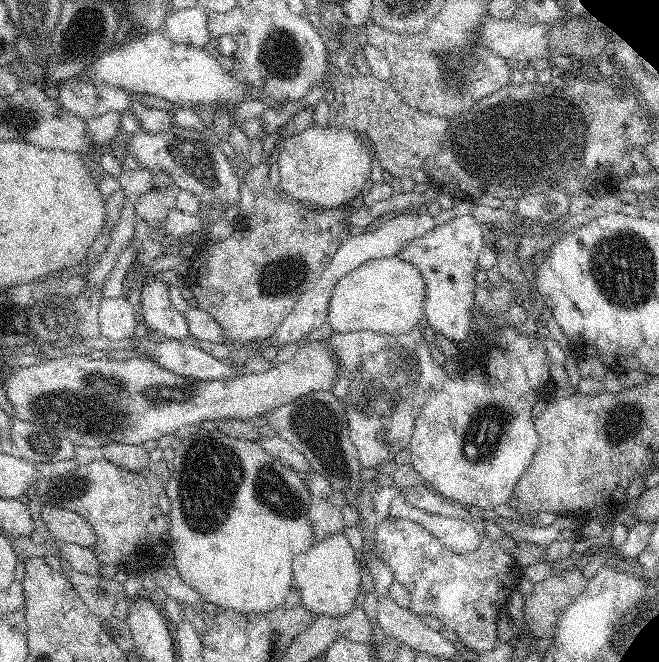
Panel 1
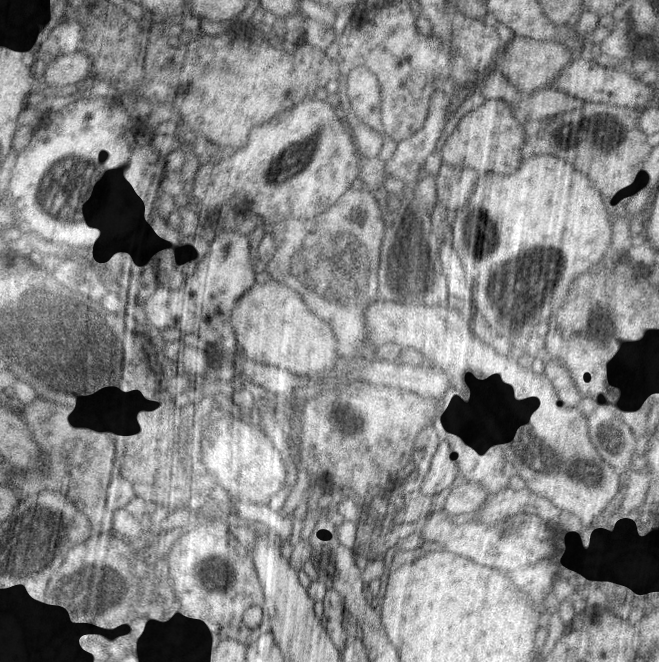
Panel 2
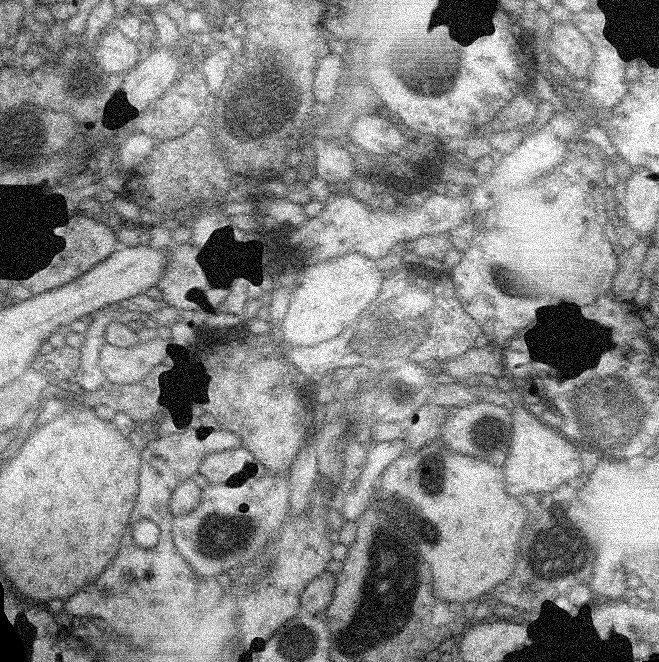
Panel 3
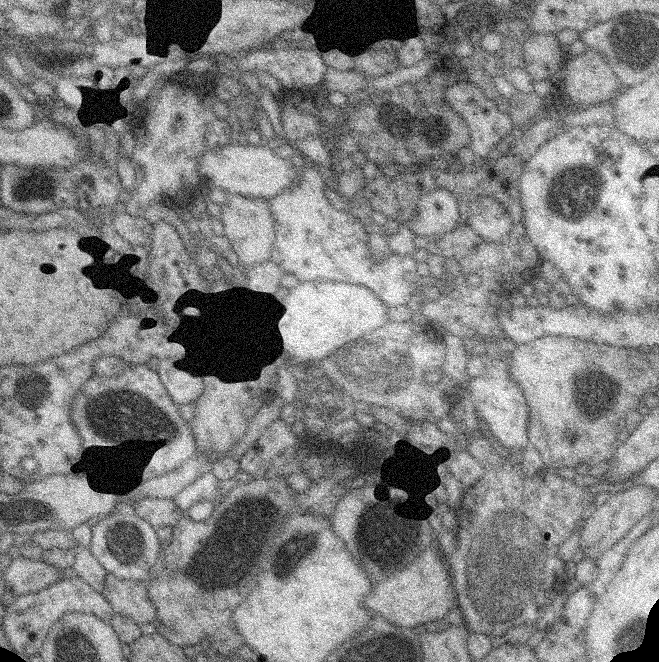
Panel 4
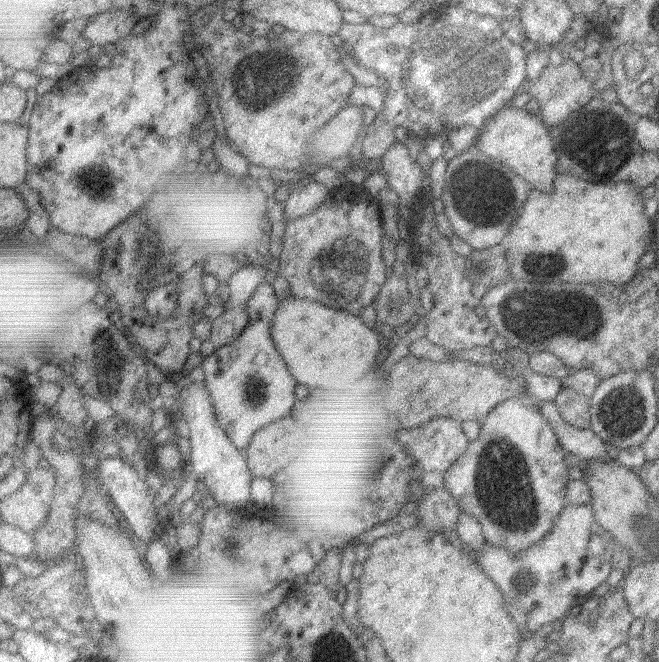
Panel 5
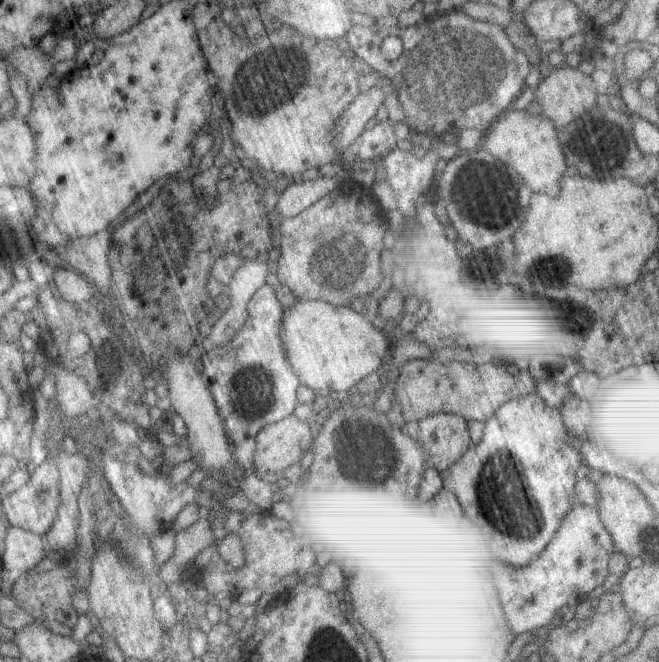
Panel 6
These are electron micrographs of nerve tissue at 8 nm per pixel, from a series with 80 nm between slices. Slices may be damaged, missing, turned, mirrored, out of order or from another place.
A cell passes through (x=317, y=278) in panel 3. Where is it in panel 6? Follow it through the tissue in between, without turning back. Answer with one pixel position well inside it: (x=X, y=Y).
(x=332, y=348)

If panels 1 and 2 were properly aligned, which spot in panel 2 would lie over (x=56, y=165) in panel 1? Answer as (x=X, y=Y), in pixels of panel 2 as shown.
(x=402, y=633)

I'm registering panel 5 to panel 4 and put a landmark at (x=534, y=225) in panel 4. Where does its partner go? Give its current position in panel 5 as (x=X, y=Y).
(x=136, y=205)

